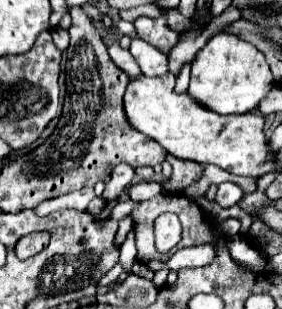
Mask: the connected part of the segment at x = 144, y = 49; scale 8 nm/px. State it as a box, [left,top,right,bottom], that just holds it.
[117,21,169,77]

